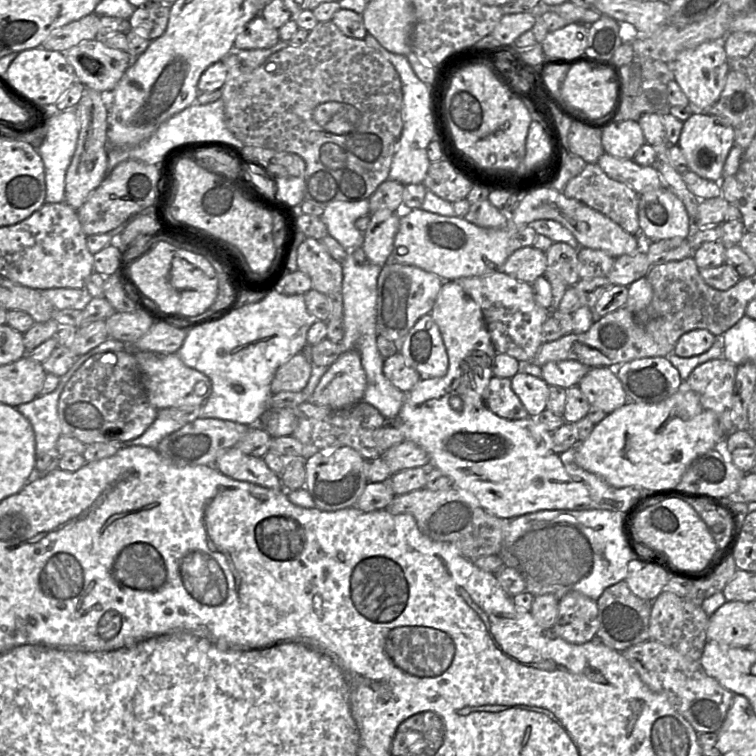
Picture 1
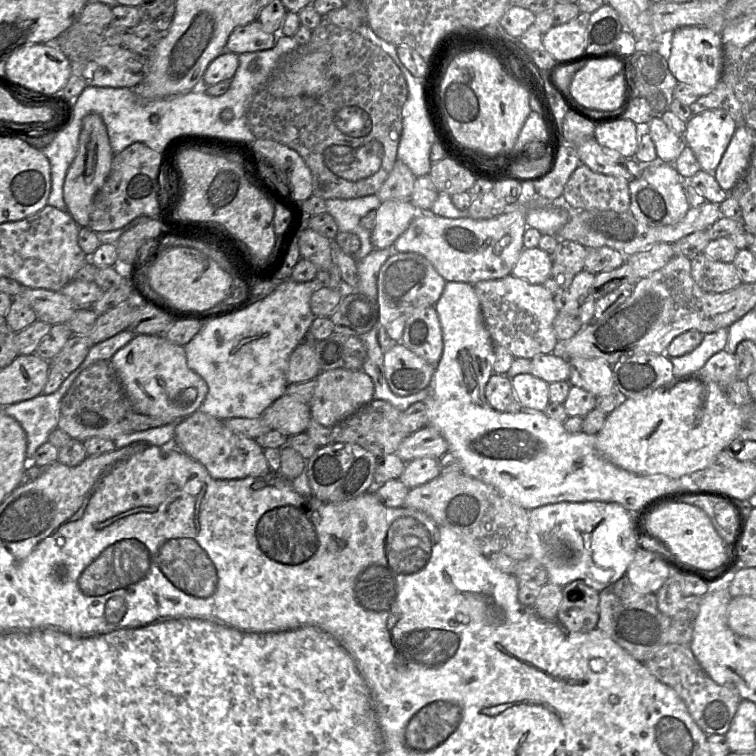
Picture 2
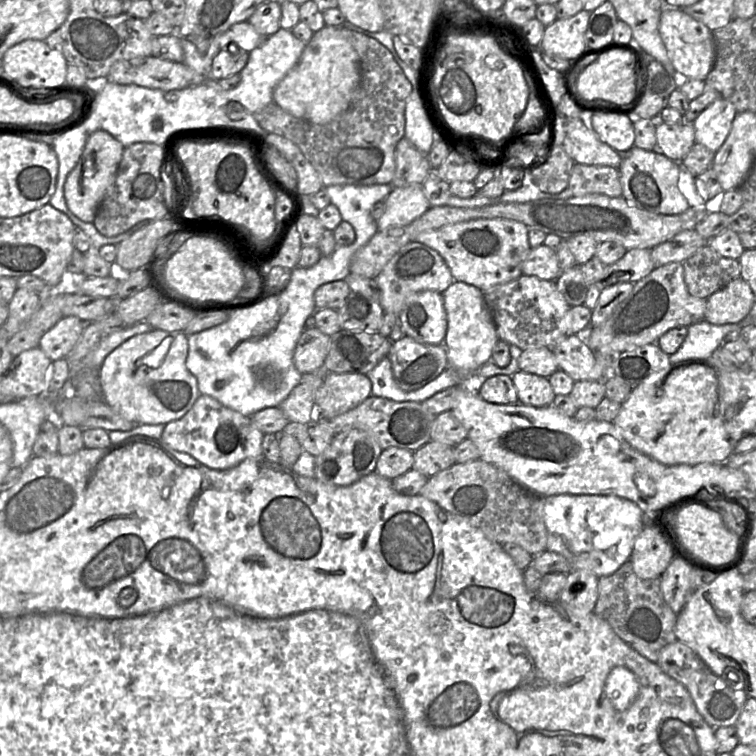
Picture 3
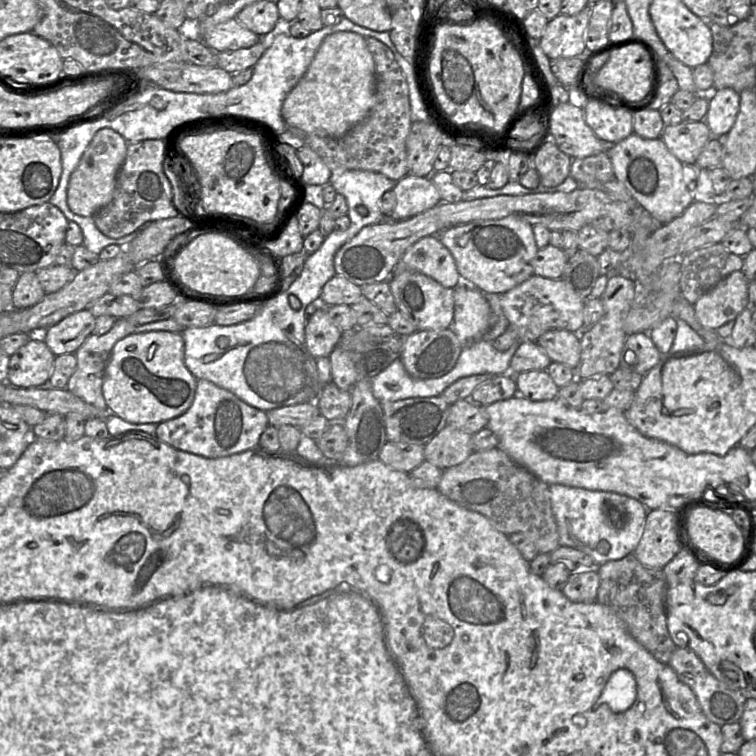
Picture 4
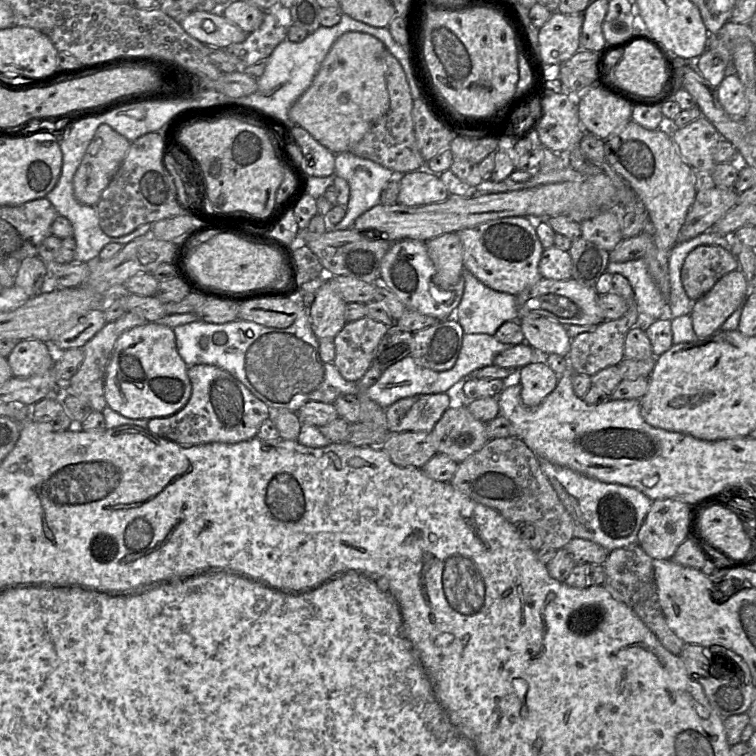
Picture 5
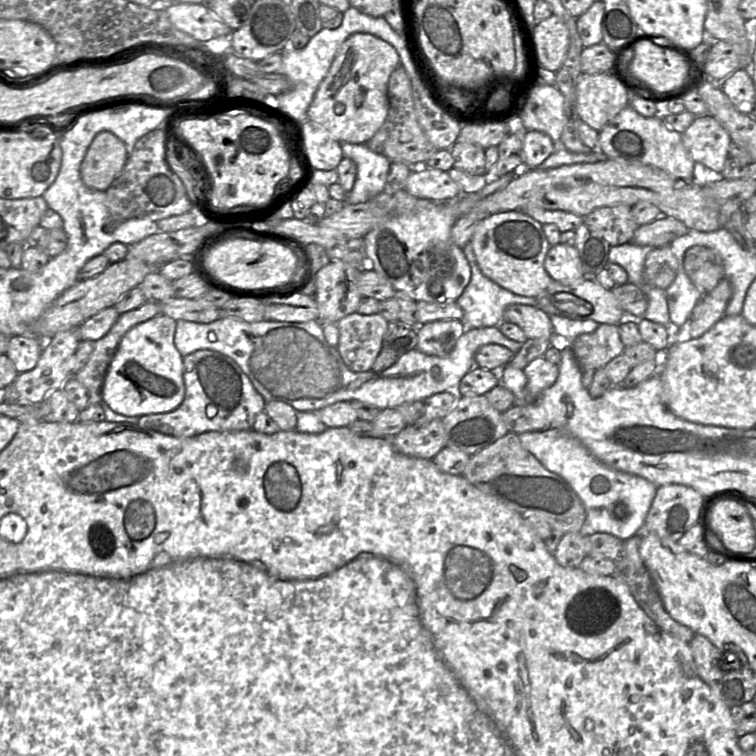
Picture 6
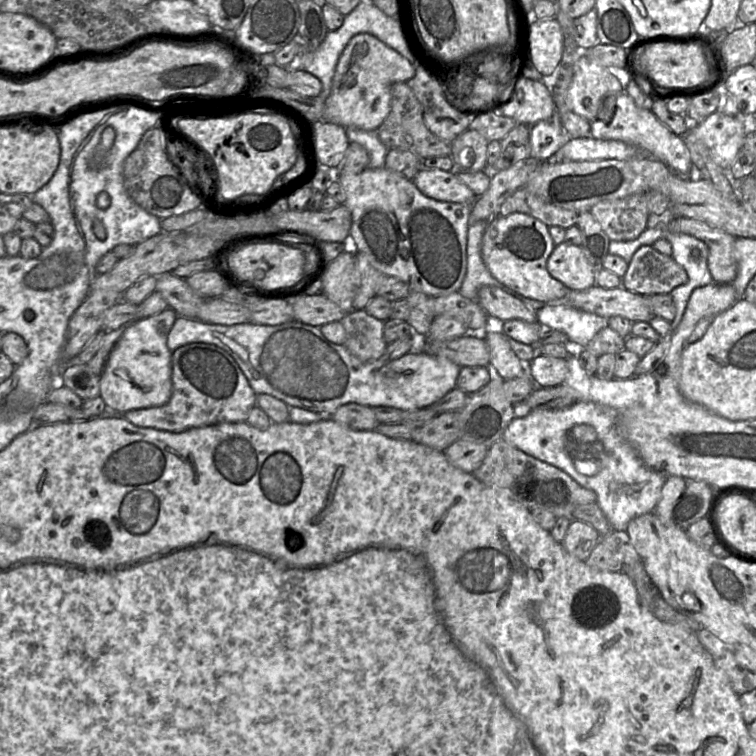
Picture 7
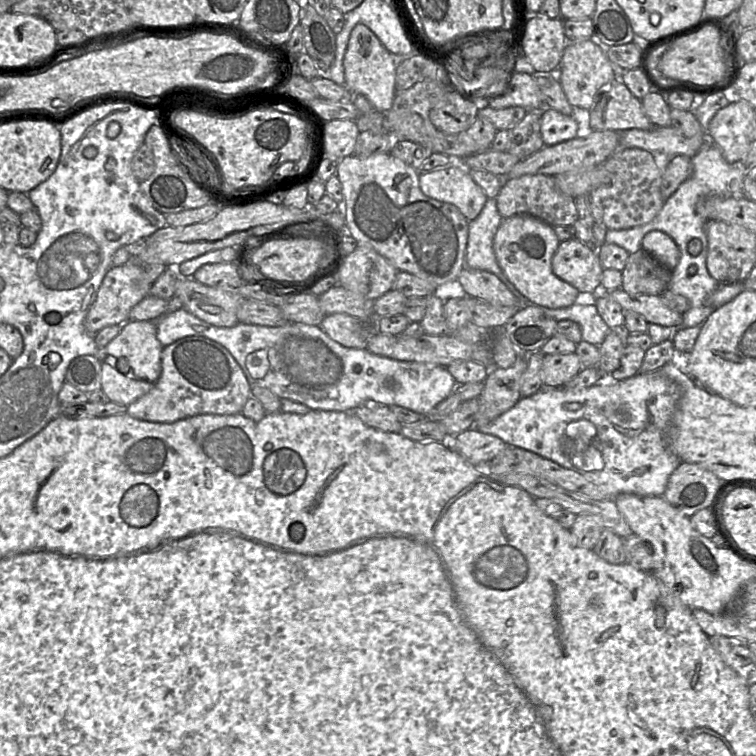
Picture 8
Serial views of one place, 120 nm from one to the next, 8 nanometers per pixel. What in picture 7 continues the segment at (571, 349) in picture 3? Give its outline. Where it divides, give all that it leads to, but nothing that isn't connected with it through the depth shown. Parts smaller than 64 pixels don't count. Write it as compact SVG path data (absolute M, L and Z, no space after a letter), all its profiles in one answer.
M481 287L478 291L477 301L493 324L512 319L521 319L529 323L537 322L534 310L529 309L521 300L511 296L501 288Z

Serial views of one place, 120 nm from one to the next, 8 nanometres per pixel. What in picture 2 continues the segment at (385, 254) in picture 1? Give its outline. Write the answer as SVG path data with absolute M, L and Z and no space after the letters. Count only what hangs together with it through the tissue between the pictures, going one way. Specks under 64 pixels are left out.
M388 200L377 209L377 219L371 231L374 249L390 248L418 215L419 210L410 200Z

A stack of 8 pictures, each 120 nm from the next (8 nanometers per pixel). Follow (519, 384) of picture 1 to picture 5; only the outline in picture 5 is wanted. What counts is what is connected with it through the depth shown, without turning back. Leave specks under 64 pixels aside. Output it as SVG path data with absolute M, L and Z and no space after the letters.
M542 356L519 369L516 380L521 385L521 399L528 407L538 406L555 389L559 376Z

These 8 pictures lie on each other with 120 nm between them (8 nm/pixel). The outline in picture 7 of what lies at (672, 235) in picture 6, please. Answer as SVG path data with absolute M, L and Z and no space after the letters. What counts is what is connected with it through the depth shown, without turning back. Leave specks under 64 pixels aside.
M686 217L671 218L666 223L666 229L672 233L694 236L707 245L707 264L714 283L730 284L736 278L738 271L734 256L736 237L706 222Z

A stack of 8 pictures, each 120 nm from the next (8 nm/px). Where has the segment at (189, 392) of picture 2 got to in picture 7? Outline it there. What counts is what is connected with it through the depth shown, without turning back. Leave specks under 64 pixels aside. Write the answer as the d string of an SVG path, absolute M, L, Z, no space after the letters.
M172 308L133 321L124 330L100 375L100 396L110 411L124 414L131 410L163 406L172 395L172 352L167 346L167 337L178 315Z

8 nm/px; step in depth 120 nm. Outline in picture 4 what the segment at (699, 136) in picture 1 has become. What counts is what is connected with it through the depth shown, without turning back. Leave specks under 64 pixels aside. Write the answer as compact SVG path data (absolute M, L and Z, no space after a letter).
M731 88L713 90L707 94L708 112L704 121L712 138L726 136L733 127L740 108L740 94Z

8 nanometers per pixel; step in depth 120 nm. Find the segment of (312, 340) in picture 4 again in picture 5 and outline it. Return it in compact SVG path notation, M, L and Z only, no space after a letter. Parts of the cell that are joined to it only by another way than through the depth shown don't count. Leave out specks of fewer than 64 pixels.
M327 275L315 294L309 308L310 322L316 337L334 338L346 324L346 302L331 288Z

